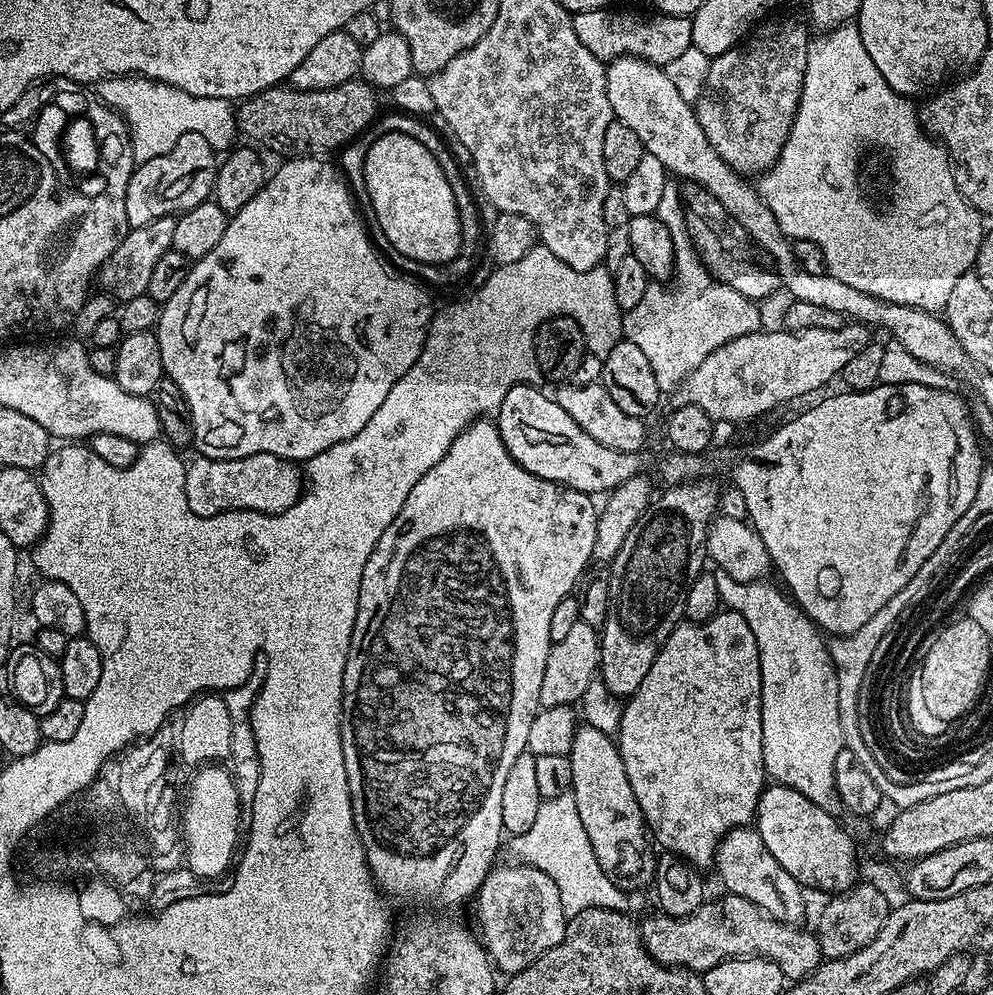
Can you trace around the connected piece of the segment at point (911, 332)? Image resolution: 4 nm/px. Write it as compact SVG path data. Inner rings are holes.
M619 56L617 60L611 61L606 68L606 94L610 98L612 115L617 120L626 122L634 134L638 134L647 155L658 158L662 166L670 174L676 172L680 176L688 176L689 181L695 182L707 192L712 192L722 206L744 227L748 239L752 241L757 249L761 248L774 265L774 271L780 277L783 291L789 292L792 300L811 302L814 306L823 306L826 310L834 310L834 314L847 318L849 321L866 324L869 329L885 328L892 335L891 339L900 344L912 357L923 364L931 364L934 368L948 370L951 364L965 363L966 357L958 338L948 328L947 320L941 318L935 312L927 312L914 306L898 306L894 302L886 302L882 298L874 298L870 294L862 294L862 290L854 286L846 286L846 282L838 282L838 278L829 276L827 271L822 274L809 274L807 270L802 270L802 266L797 262L796 255L792 252L792 244L786 239L784 231L778 226L770 206L766 206L764 199L760 197L759 191L747 184L745 177L741 173L735 172L728 163L722 159L710 146L706 134L696 117L695 107L682 94L678 94L678 86L670 82L667 71L661 65L651 64L642 59L641 56Z

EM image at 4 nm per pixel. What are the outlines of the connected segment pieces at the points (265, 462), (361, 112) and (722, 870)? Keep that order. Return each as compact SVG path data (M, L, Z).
M272 454L239 457L202 456L185 467L186 502L199 517L214 517L228 511L261 512L264 515L284 513L300 499L304 490L301 467L293 461Z
M360 78L342 82L342 86L305 92L291 86L268 88L256 96L247 97L235 109L236 127L241 137L257 140L252 142L261 149L285 152L283 155L288 158L323 157L328 154L324 152L344 148L372 125L378 116L375 95L373 86Z
M753 827L732 828L717 844L712 862L716 864L718 876L729 895L754 902L784 924L799 925L803 921L801 919L806 912L803 887L782 866L778 866Z

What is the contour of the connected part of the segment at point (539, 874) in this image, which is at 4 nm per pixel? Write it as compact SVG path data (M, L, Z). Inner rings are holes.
M511 862L512 864L497 863L489 872L488 877L482 882L479 892L474 897L476 903L476 920L480 923L478 936L488 951L493 965L501 973L511 974L526 970L546 950L558 946L564 937L564 925L566 917L560 902L560 891L558 886L542 870L523 862Z

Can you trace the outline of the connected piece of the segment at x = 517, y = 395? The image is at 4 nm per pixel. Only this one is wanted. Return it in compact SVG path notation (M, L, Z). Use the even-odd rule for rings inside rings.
M515 384L506 394L498 413L498 427L502 434L502 442L506 450L530 474L543 480L560 484L563 488L573 488L589 494L607 494L613 488L622 486L622 482L630 482L630 478L641 475L645 471L643 455L640 452L623 452L610 450L610 446L602 446L595 438L590 438L562 406L551 395L539 392L539 387L531 384Z

